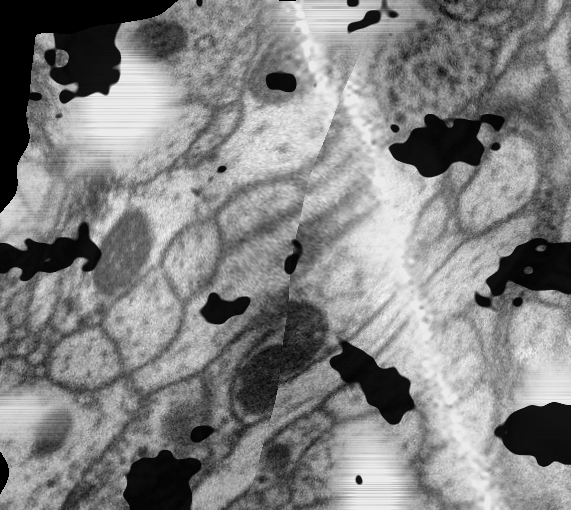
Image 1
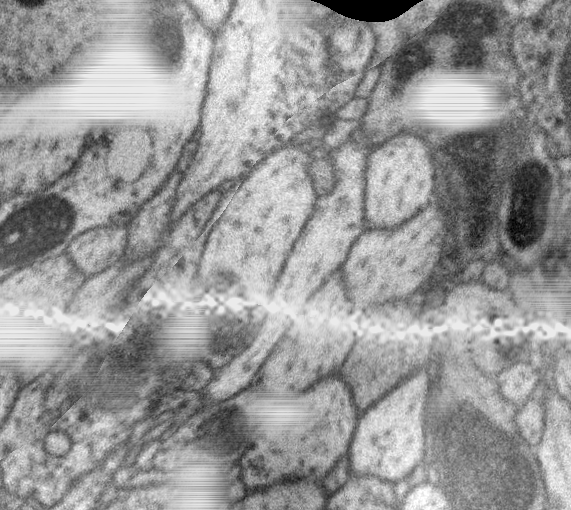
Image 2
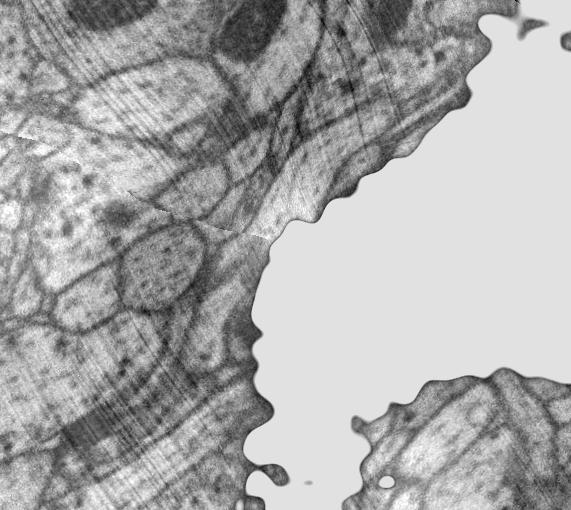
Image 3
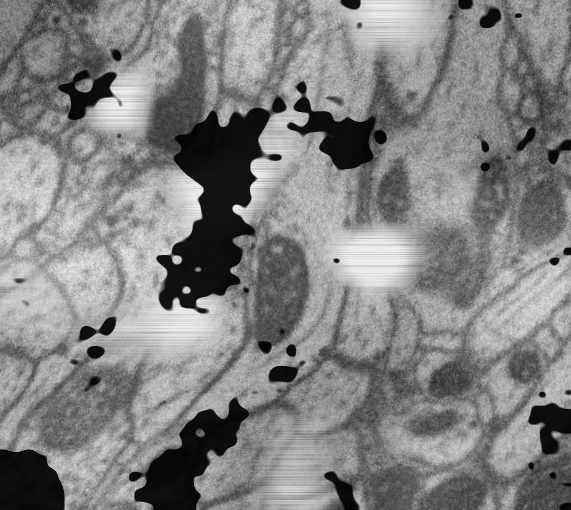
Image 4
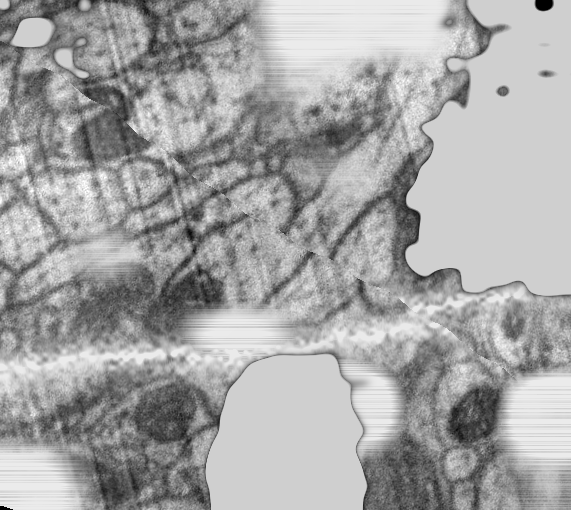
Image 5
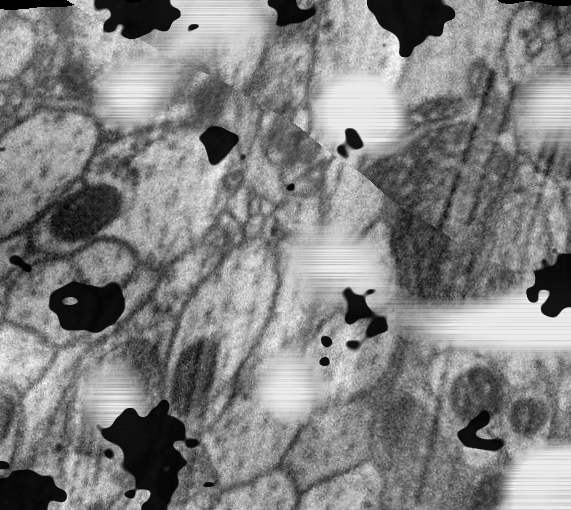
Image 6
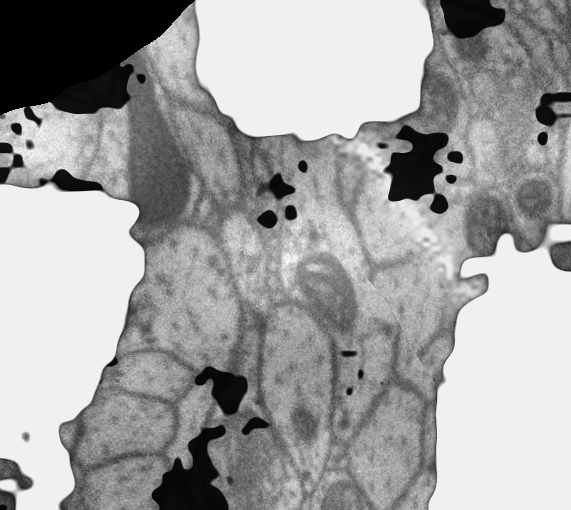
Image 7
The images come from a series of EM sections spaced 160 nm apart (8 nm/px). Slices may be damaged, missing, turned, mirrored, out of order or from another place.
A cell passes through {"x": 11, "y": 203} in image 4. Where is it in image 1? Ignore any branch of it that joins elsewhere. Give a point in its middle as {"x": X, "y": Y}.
{"x": 155, "y": 143}

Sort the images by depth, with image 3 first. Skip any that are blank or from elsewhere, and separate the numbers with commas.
3, 1, 2, 5, 6, 7, 4

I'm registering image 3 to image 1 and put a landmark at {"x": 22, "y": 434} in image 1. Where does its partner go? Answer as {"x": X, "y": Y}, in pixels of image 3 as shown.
{"x": 9, "y": 384}

